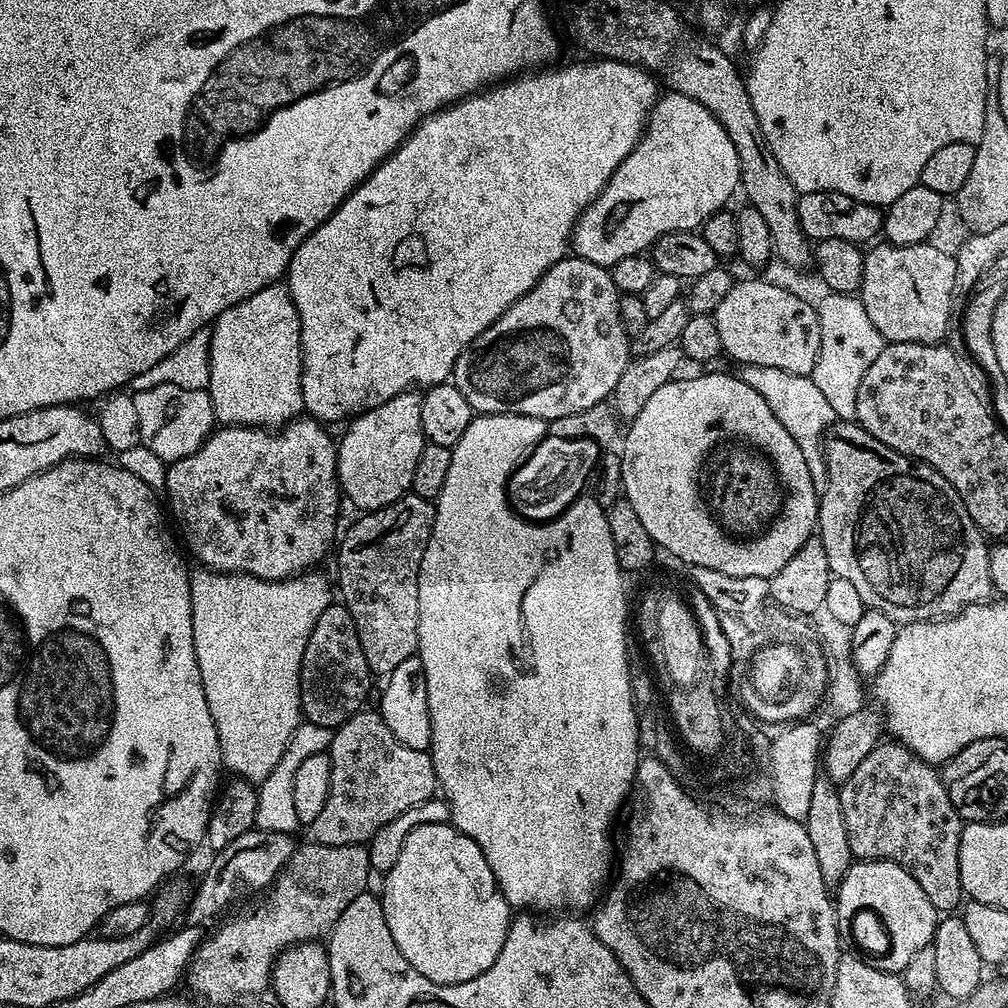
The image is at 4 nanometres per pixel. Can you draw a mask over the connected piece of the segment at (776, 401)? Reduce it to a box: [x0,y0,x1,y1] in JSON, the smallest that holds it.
[738,365,838,490]

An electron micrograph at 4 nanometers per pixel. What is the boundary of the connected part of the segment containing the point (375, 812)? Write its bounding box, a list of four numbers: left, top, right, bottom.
[310,710,438,846]

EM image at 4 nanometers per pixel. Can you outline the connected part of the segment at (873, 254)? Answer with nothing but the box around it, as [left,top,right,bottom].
[858,242,956,344]

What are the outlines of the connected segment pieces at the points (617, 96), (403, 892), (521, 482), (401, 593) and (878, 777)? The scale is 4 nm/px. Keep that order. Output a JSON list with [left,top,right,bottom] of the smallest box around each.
[[286,58,658,422],[380,821,512,987],[508,437,601,522],[338,494,435,677],[839,742,965,914]]

